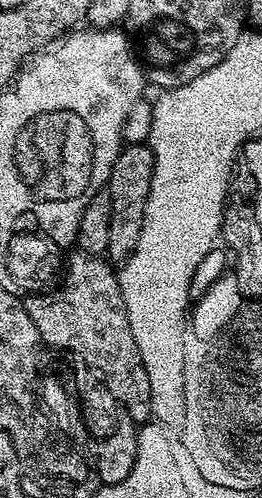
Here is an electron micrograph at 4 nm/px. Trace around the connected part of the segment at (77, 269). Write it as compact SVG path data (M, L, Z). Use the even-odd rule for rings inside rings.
M69 253L59 285L43 294L25 297L24 307L30 312L30 320L34 320L34 328L38 328L45 347L53 346L74 354L82 358L89 369L98 370L108 378L108 386L128 402L131 421L143 424L153 417L150 380L146 380L146 368L130 332L120 280L111 261L95 254Z

